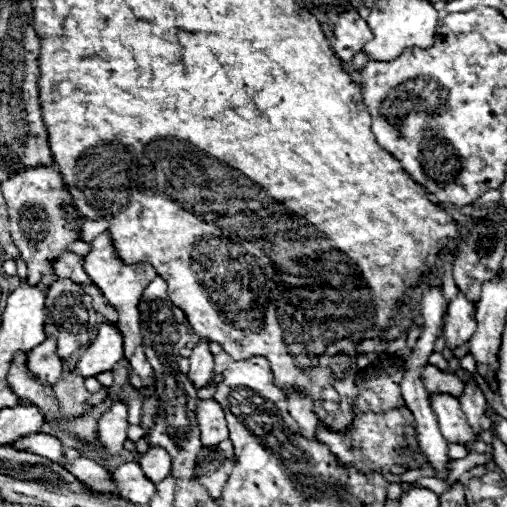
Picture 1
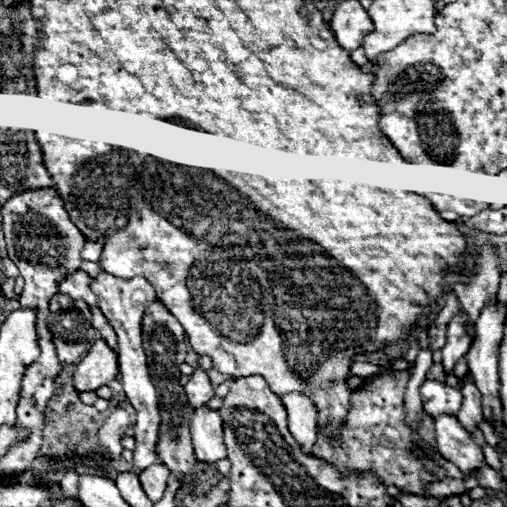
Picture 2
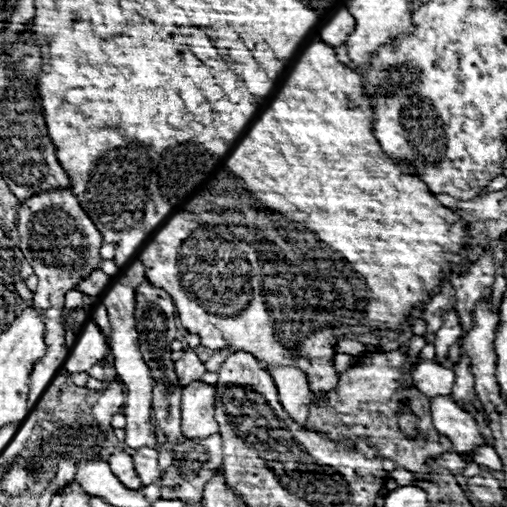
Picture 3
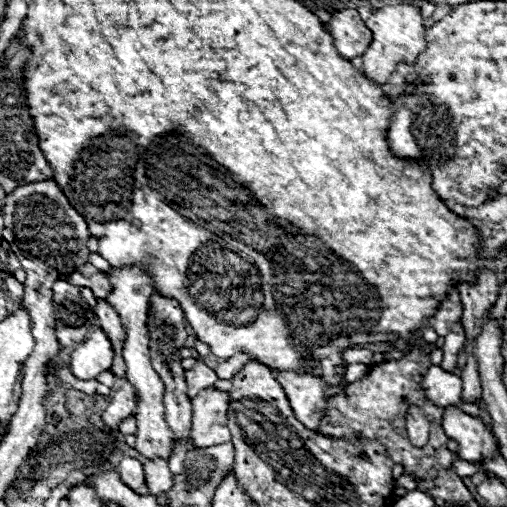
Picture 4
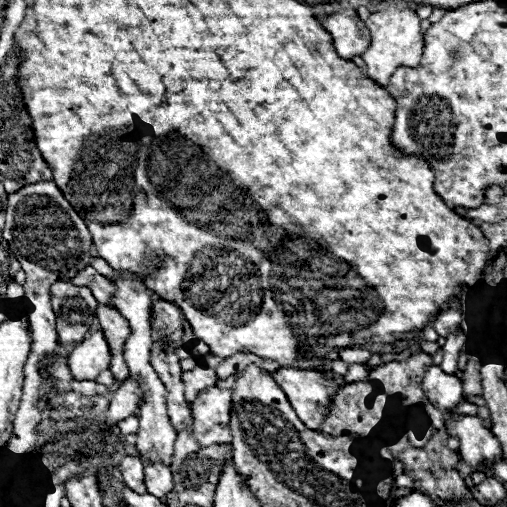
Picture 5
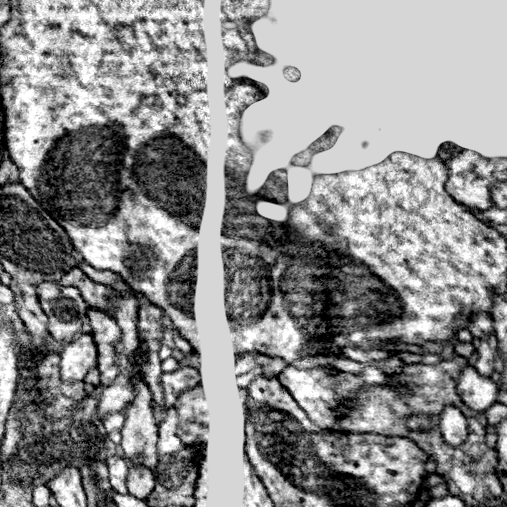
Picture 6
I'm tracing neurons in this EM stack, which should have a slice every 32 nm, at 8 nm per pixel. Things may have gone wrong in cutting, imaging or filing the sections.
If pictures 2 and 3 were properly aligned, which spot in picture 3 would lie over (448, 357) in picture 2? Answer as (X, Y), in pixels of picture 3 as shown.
(441, 341)

